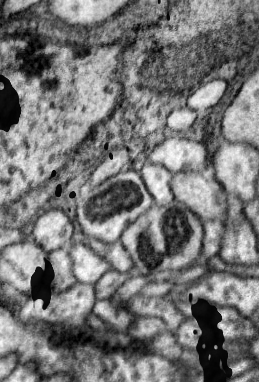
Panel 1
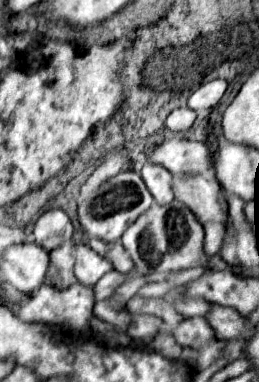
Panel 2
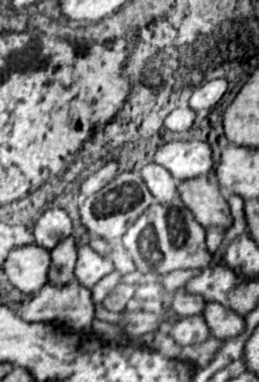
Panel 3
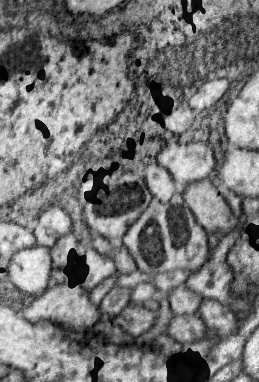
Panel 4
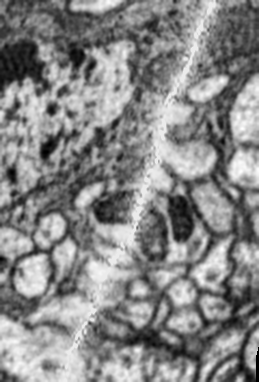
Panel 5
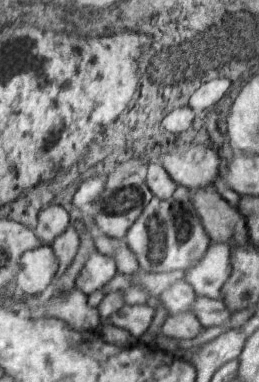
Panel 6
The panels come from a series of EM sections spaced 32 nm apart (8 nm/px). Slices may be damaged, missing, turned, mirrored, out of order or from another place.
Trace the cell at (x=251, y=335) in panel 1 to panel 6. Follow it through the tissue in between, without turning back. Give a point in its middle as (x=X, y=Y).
(x=210, y=312)

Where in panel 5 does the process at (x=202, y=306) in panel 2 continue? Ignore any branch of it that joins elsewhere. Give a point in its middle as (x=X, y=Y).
(x=184, y=294)

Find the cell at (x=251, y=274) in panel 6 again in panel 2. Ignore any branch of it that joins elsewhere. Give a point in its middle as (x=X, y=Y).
(x=240, y=249)

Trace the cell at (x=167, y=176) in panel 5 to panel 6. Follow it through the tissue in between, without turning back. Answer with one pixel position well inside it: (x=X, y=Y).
(x=158, y=180)

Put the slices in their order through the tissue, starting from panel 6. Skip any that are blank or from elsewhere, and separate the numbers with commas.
6, 5, 4, 3, 2, 1

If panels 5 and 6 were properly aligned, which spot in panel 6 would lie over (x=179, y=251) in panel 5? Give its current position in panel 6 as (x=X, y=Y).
(x=177, y=256)

